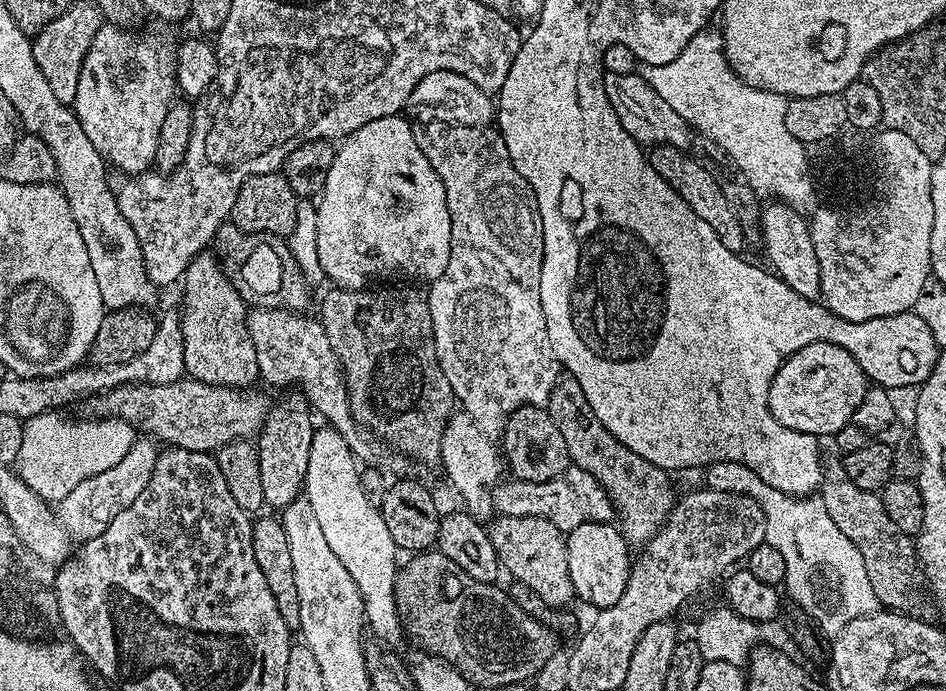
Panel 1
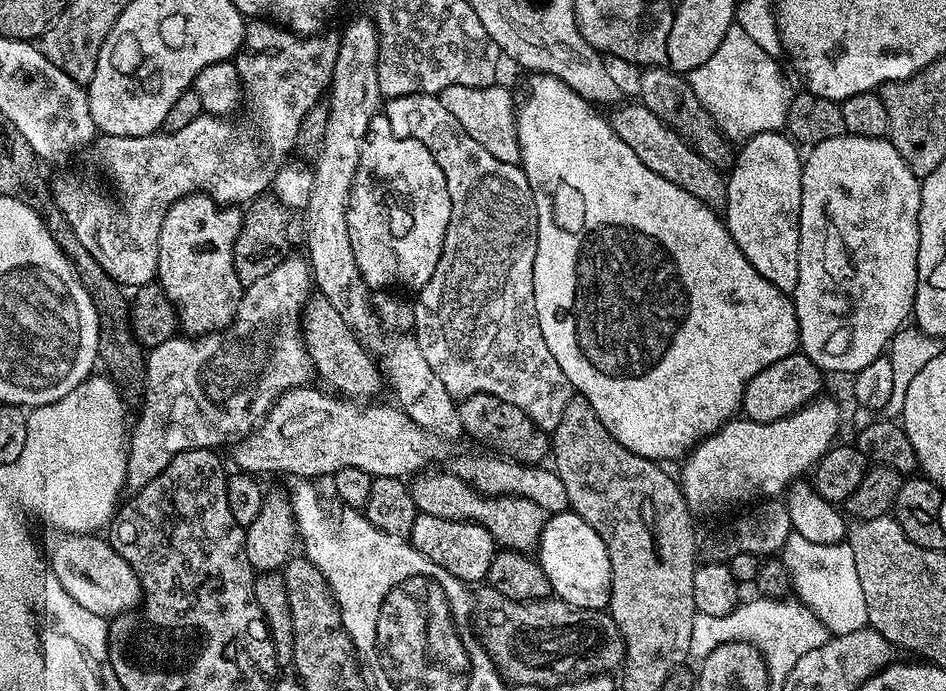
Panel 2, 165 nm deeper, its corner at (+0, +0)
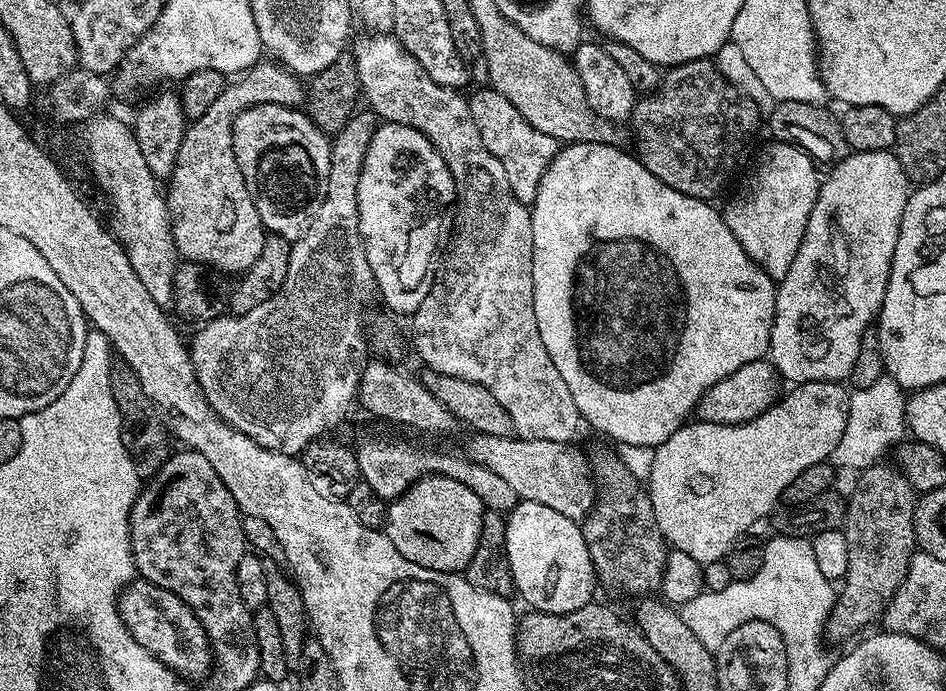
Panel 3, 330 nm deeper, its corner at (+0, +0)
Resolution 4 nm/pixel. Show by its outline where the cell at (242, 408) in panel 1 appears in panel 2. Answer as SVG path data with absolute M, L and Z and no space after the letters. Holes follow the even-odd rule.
M305 386L279 396L268 419L235 445L235 467L249 474L289 472L296 476L292 478L328 478L343 468L366 470L374 478L408 478L432 466L427 464L447 458L449 445L444 437L418 426L399 406L372 402L364 407L333 395L319 392L316 386Z

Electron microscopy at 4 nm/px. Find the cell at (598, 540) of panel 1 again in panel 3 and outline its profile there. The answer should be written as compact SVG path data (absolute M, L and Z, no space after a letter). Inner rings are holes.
M520 500L516 507L507 513L504 525L504 559L508 561L515 595L520 595L533 612L570 614L593 603L595 596L592 595L596 588L598 589L598 577L590 558L590 550L584 541L583 527L577 521L566 518L566 514L558 514L558 510L542 506L542 502Z

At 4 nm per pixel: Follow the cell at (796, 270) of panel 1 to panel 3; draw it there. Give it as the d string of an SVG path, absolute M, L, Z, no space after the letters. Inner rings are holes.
M771 142L760 152L760 157L756 160L756 165L752 168L752 173L741 182L736 188L736 193L728 200L728 205L723 205L722 215L726 226L730 226L730 234L734 234L734 238L738 238L738 242L742 246L742 250L746 250L746 254L751 258L758 267L761 268L773 282L778 282L782 278L786 278L786 274L790 271L790 266L794 262L794 258L798 254L798 246L802 246L802 238L806 234L806 222L810 222L810 210L814 210L814 202L820 193L820 185L822 183L821 173L816 173L818 169L817 161L813 160L811 156L800 148L796 148L793 144L781 144L779 142Z

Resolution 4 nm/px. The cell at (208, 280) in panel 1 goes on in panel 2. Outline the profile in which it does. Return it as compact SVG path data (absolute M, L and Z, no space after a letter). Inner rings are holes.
M203 194L184 196L174 201L162 222L158 283L176 305L179 327L191 337L221 332L236 319L242 285L232 263L236 239L243 225L244 218L239 207L219 204L212 197Z

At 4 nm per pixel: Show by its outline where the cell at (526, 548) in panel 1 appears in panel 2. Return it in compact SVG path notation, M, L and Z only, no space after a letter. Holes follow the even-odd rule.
M455 471L431 472L417 475L411 481L417 513L434 518L473 520L475 524L490 530L497 545L504 550L531 553L539 545L546 513L542 506L538 506L538 502L530 502L530 498L521 496L486 496L473 488L467 480L457 476Z

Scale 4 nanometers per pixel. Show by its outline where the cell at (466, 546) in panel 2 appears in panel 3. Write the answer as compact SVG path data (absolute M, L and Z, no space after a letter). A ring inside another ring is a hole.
M424 476L387 505L382 531L406 562L426 566L426 570L460 574L480 545L485 511L482 498L470 486L445 476Z

